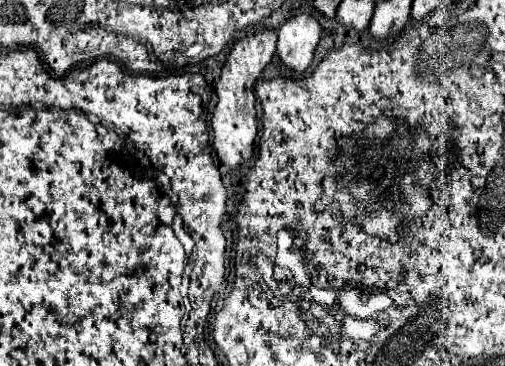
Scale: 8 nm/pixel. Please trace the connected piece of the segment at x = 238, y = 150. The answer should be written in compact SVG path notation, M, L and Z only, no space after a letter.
M264 30L258 34L252 34L248 38L242 38L234 44L226 66L222 68L220 82L216 84L218 104L212 116L212 130L214 130L214 150L220 158L220 162L230 168L238 170L244 162L252 158L254 152L254 138L258 132L256 124L256 98L254 98L254 84L262 70L270 64L272 56L276 52L276 32Z

